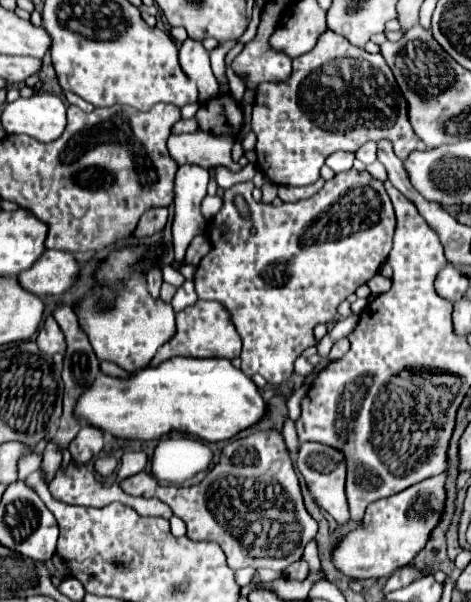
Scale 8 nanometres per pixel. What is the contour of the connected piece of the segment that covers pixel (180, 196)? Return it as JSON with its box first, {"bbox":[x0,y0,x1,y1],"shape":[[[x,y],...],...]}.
{"bbox":[172,164,208,262],"shape":[[[192,164],[178,168],[174,180],[174,222],[172,244],[176,262],[184,260],[190,240],[205,229],[206,219],[200,212],[200,204],[208,188],[208,170]]]}

